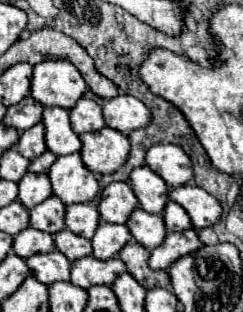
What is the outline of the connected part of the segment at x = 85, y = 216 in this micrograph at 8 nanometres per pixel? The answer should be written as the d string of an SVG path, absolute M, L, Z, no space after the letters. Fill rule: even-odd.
M74 203L66 207L64 221L66 221L66 229L70 229L72 233L92 239L100 221L100 213L92 203Z

